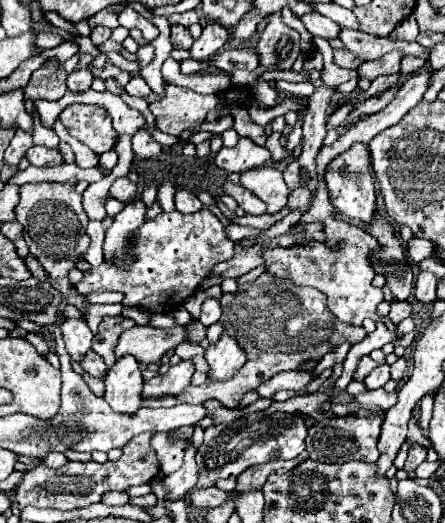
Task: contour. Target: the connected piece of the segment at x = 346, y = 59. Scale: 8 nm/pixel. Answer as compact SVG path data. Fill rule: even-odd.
M346 47L334 49L334 62L342 68L358 68L364 61L356 58Z

